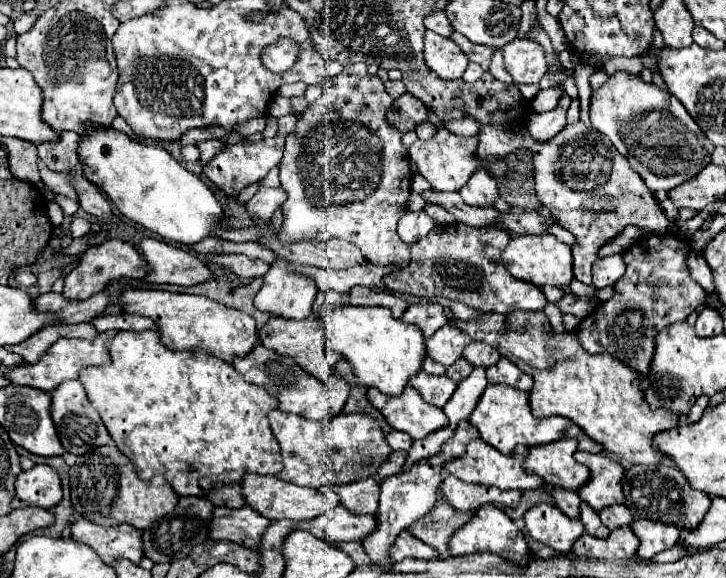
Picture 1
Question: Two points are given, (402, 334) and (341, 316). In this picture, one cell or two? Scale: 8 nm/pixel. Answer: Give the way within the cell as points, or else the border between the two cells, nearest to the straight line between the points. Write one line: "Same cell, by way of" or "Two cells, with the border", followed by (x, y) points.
Same cell, by way of (371, 328)

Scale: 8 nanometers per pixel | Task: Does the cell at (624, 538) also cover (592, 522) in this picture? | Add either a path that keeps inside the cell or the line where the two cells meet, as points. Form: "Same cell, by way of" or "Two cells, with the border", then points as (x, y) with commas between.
Two cells, with the border (585, 532), (588, 532), (590, 533), (590, 535), (593, 535), (594, 537), (600, 539), (607, 539), (608, 535), (610, 535), (611, 533), (611, 530)

